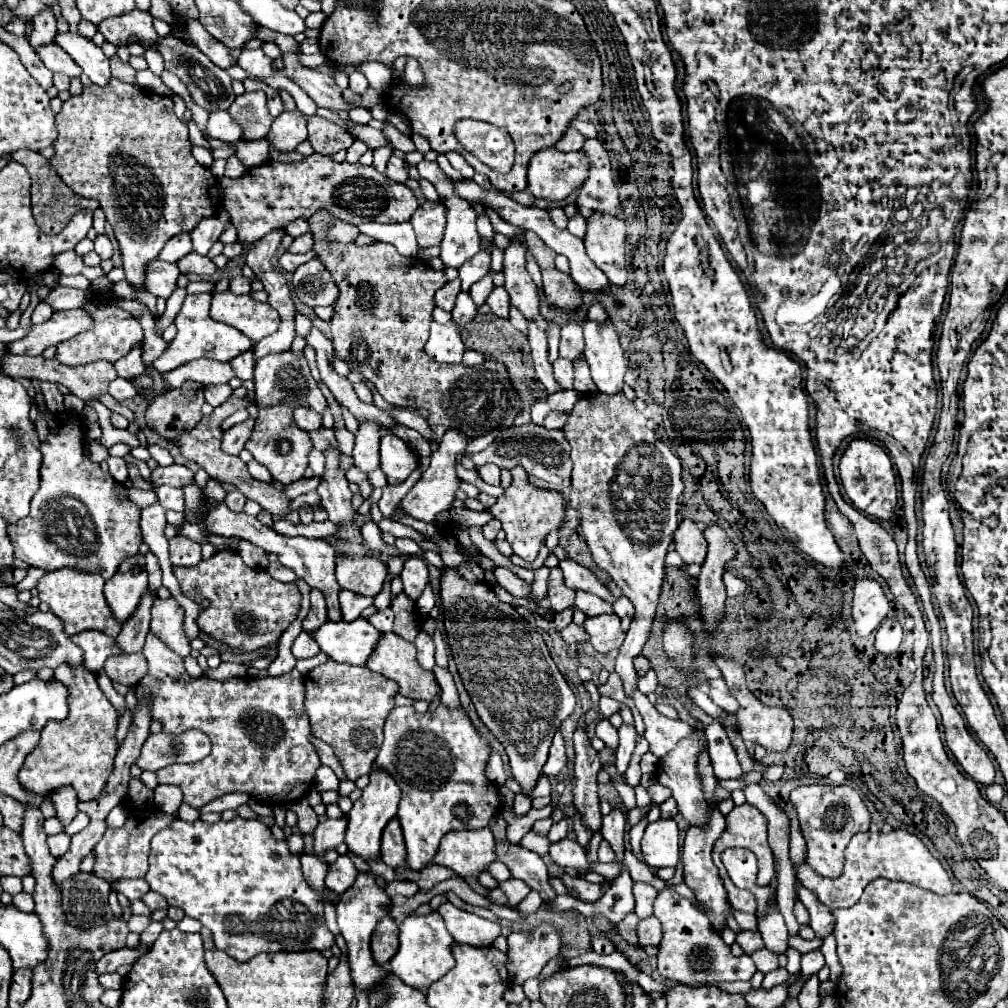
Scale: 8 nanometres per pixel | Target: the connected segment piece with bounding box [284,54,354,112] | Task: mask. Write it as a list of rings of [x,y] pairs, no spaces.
[[[298,54],[284,56],[284,74],[292,78],[300,88],[306,90],[306,94],[316,102],[320,108],[338,110],[338,112],[350,112],[354,106],[348,104],[342,96],[342,88],[334,82],[332,76],[324,76],[314,72],[312,68],[300,66]]]

